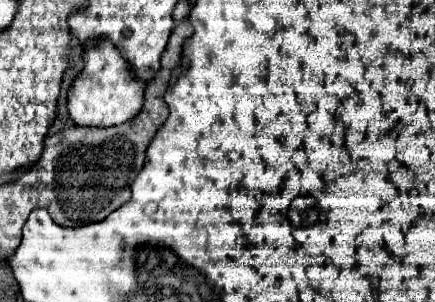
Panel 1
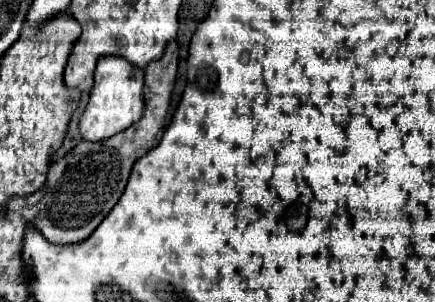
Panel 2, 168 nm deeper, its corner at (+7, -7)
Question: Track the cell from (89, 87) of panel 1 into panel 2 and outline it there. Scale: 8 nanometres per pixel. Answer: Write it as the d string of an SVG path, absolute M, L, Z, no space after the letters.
M100 57L96 65L94 89L80 121L80 133L86 141L102 141L128 129L144 113L144 69L134 67L124 57Z

